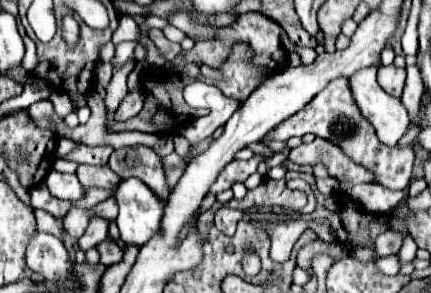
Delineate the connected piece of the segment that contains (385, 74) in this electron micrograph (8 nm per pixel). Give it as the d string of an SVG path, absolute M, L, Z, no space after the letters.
M378 65L378 83L384 87L386 93L400 97L406 81L406 69L396 65Z

